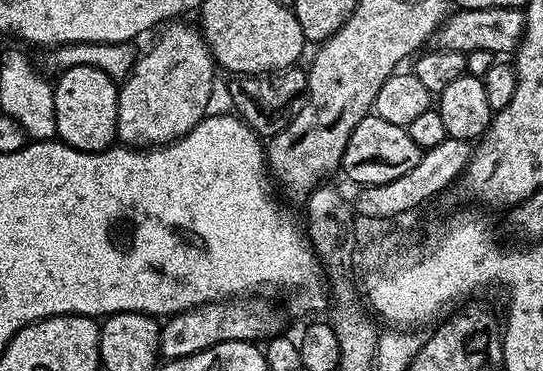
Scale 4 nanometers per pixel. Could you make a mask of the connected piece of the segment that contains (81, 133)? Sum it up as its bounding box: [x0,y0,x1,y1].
[53,67,118,153]

